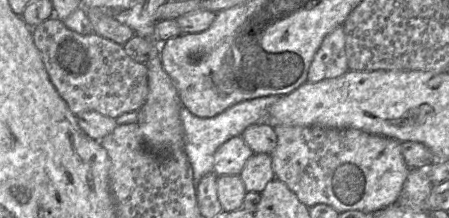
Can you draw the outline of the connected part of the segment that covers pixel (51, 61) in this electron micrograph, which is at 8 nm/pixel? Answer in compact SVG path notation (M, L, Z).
M56 17L33 27L32 36L51 83L74 115L95 111L115 119L144 105L149 92L147 66L133 60L123 46L95 33L78 34Z

